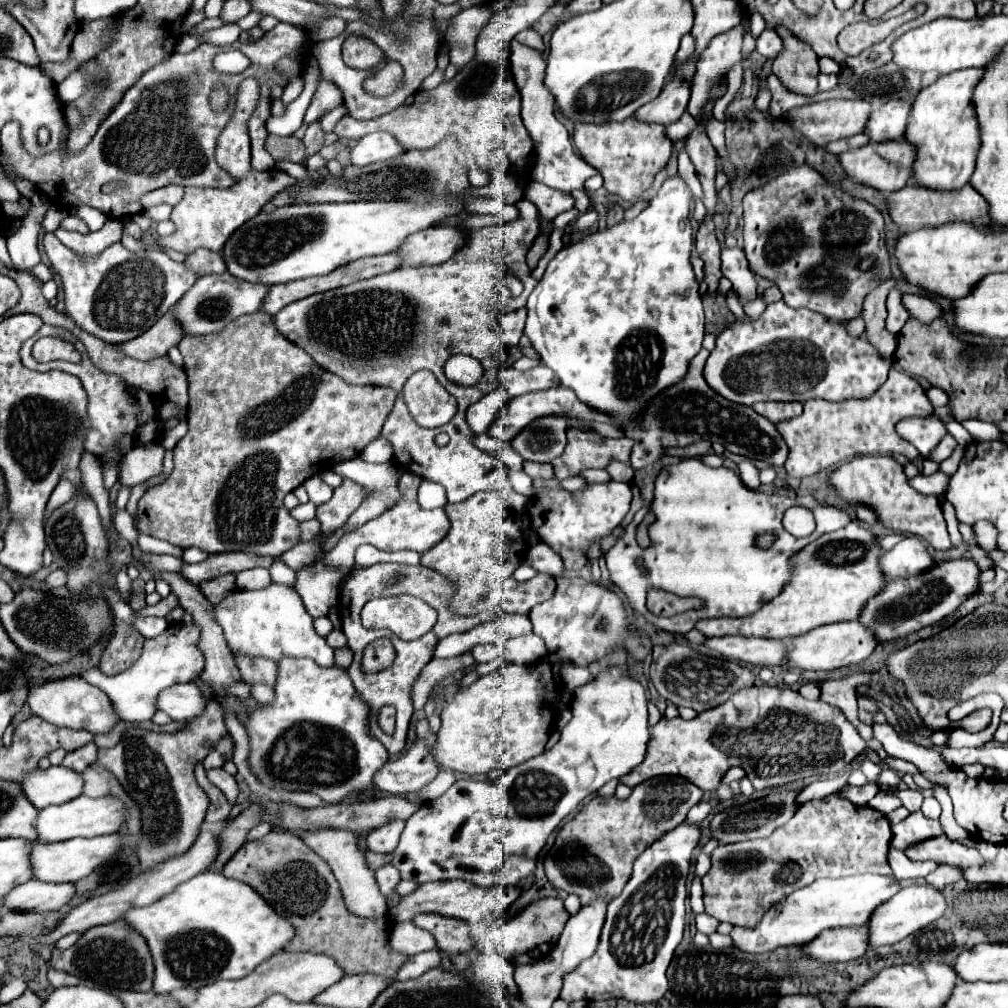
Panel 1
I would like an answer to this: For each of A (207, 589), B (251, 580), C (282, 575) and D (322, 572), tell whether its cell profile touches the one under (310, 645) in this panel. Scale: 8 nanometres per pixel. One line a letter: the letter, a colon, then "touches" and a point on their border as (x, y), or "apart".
A: touches (225, 597)
B: touches (254, 589)
C: touches (283, 584)
D: touches (303, 603)

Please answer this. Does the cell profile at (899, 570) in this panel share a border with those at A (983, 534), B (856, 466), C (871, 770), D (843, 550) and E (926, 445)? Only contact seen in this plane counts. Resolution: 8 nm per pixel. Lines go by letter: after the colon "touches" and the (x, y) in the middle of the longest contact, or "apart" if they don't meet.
A: apart
B: touches (920, 538)
C: apart
D: touches (880, 567)
E: apart

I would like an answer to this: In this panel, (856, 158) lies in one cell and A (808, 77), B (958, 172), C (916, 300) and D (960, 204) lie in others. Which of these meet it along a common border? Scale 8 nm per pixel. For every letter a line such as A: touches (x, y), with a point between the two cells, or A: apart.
A: apart
B: touches (915, 158)
C: apart
D: touches (904, 187)

